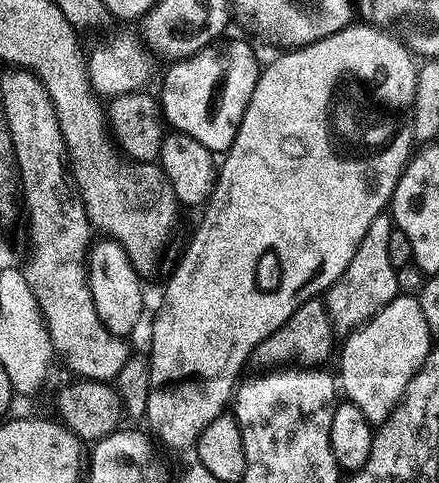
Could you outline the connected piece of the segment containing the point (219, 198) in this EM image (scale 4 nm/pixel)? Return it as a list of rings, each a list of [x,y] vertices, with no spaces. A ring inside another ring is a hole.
[[[350,24],[336,34],[326,36],[322,40],[312,42],[309,46],[297,46],[287,52],[280,52],[269,66],[265,65],[260,72],[260,79],[254,88],[254,96],[250,96],[250,104],[246,104],[246,112],[242,116],[242,124],[238,124],[238,132],[234,136],[234,144],[223,155],[216,171],[216,186],[208,201],[202,207],[204,215],[176,266],[176,271],[168,278],[164,286],[164,299],[160,302],[160,311],[152,322],[152,354],[147,355],[150,372],[150,396],[148,409],[155,410],[196,410],[197,427],[210,424],[212,418],[225,413],[224,406],[233,401],[234,391],[241,377],[240,369],[253,357],[258,343],[266,340],[278,328],[290,320],[290,316],[306,300],[323,295],[328,287],[334,285],[338,276],[346,272],[346,264],[350,264],[358,244],[362,244],[362,236],[366,236],[366,228],[370,228],[370,220],[389,209],[392,193],[402,176],[409,158],[414,153],[412,137],[412,105],[416,91],[417,63],[403,41],[391,38],[389,31],[371,24]],[[267,250],[273,250],[280,261],[280,283],[273,290],[259,290],[256,287],[256,269],[260,266],[260,257]]]

